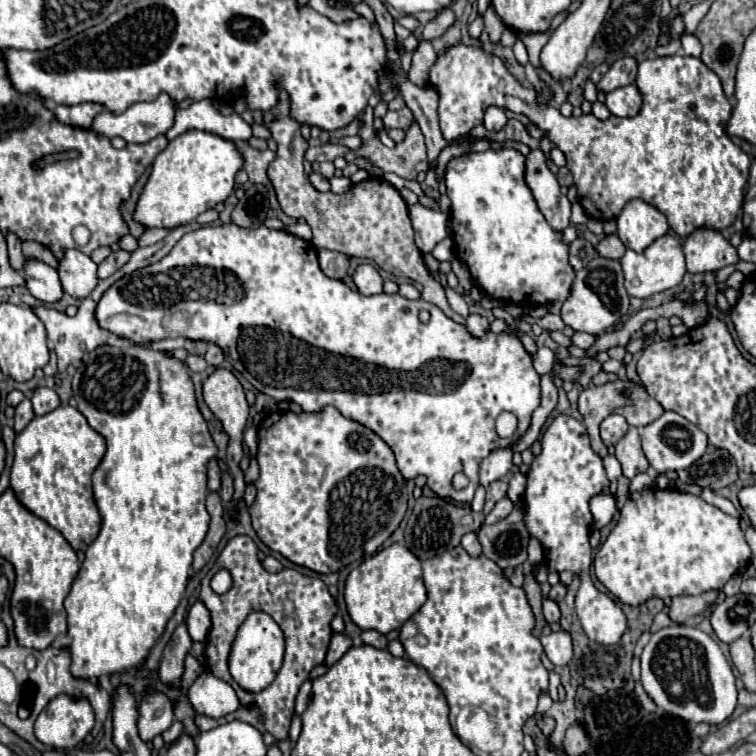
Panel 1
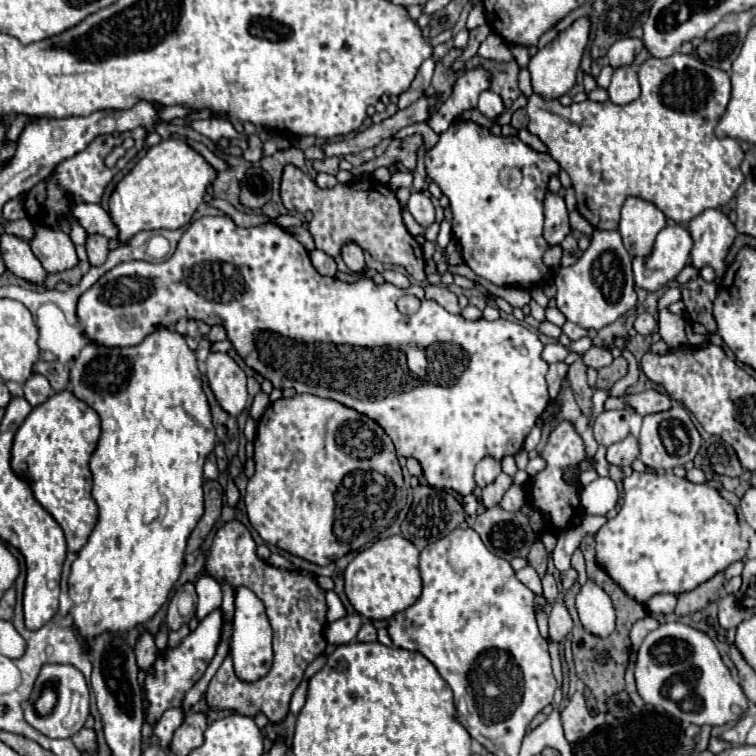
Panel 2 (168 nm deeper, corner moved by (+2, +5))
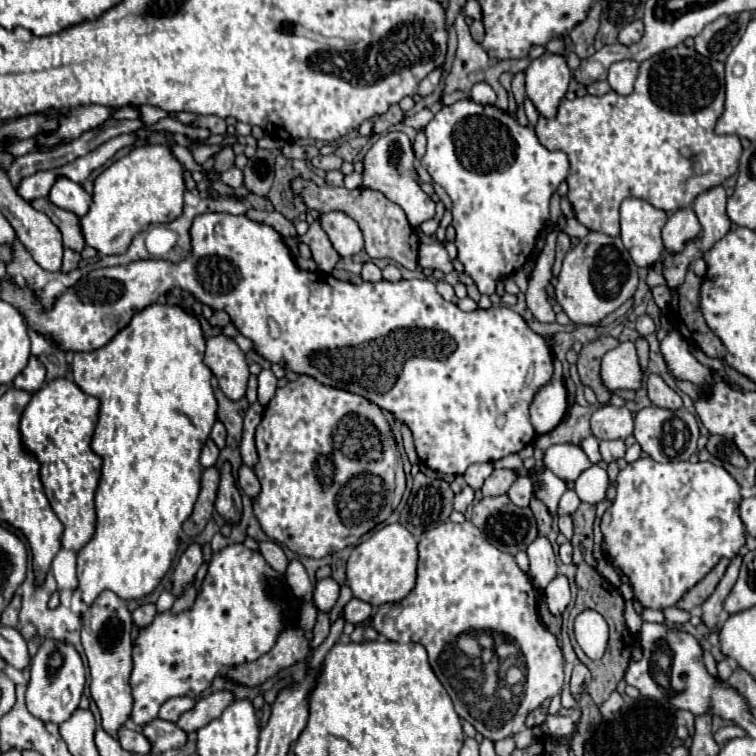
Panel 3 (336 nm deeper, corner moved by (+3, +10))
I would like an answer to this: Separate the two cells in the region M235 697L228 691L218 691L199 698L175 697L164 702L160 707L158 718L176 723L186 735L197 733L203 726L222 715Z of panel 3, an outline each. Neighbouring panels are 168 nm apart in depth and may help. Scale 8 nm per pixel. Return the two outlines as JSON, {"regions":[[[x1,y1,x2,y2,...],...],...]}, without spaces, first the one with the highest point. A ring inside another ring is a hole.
{"regions":[[[218,691,210,695,204,694,204,696,196,698,196,704,191,710,180,715,178,721,175,722,176,727,181,728,183,732,186,732,186,735,197,733,197,730,222,715,224,709,232,704,232,701,235,701,234,698,232,693,228,691]],[[175,697,164,702,160,707,158,718,160,720,167,720,168,722,175,723,180,718,181,714,191,710,196,704,196,698,191,697]]]}

